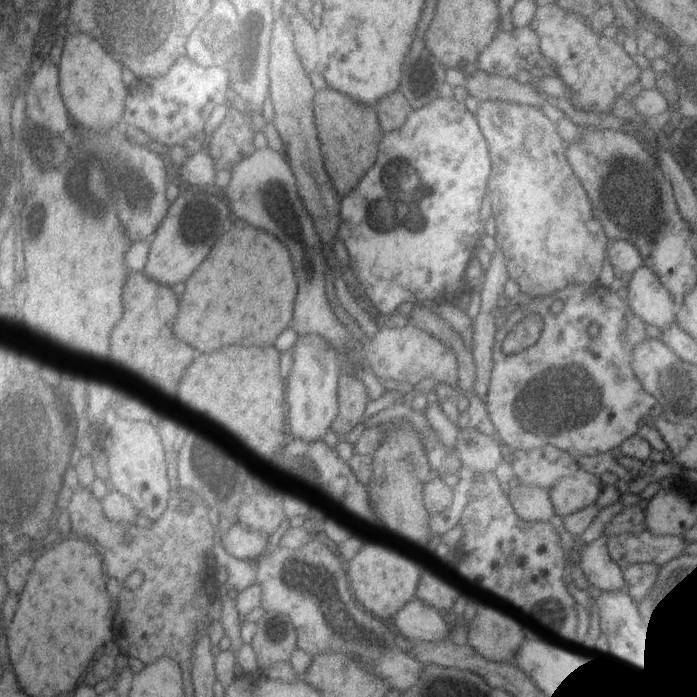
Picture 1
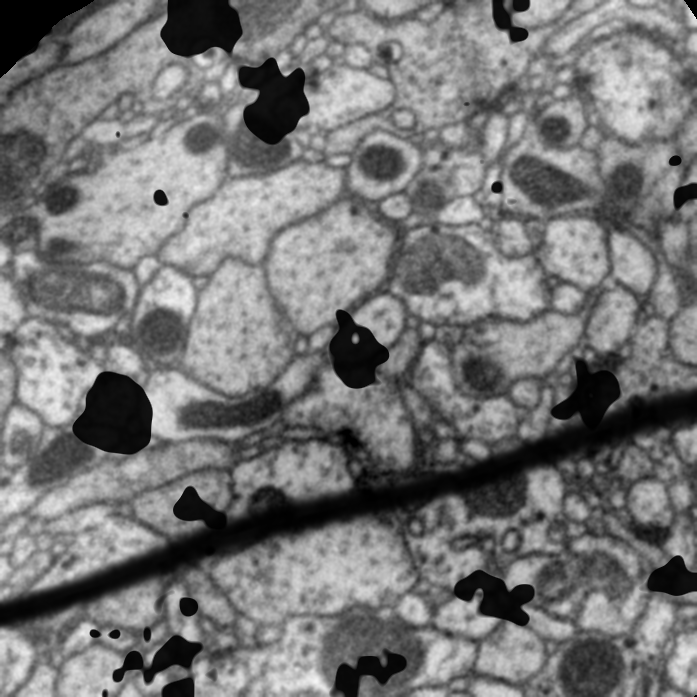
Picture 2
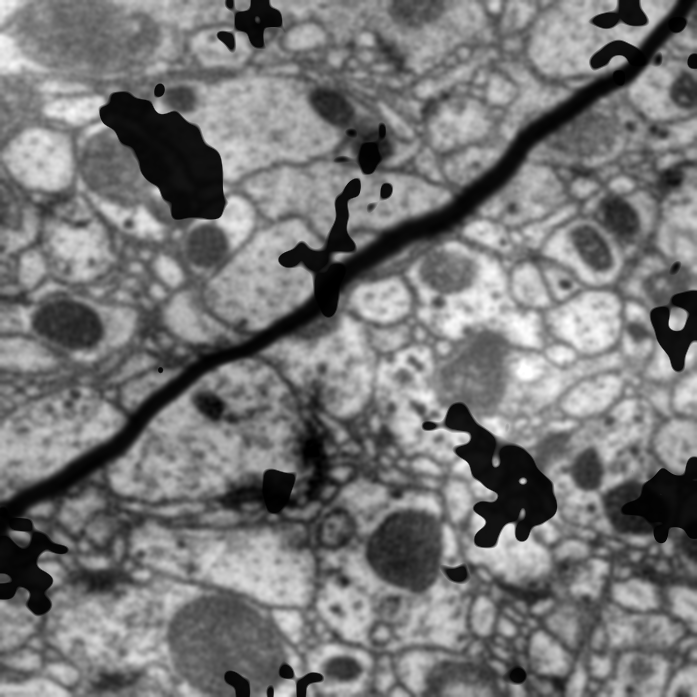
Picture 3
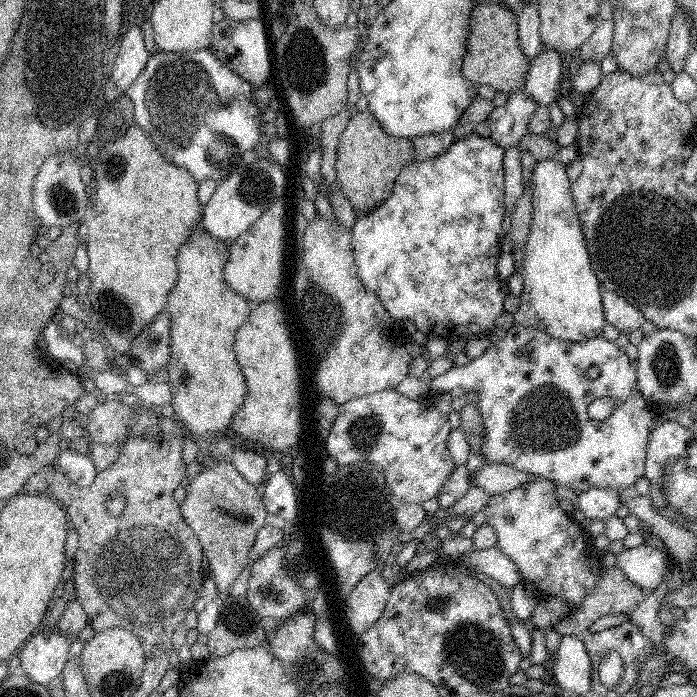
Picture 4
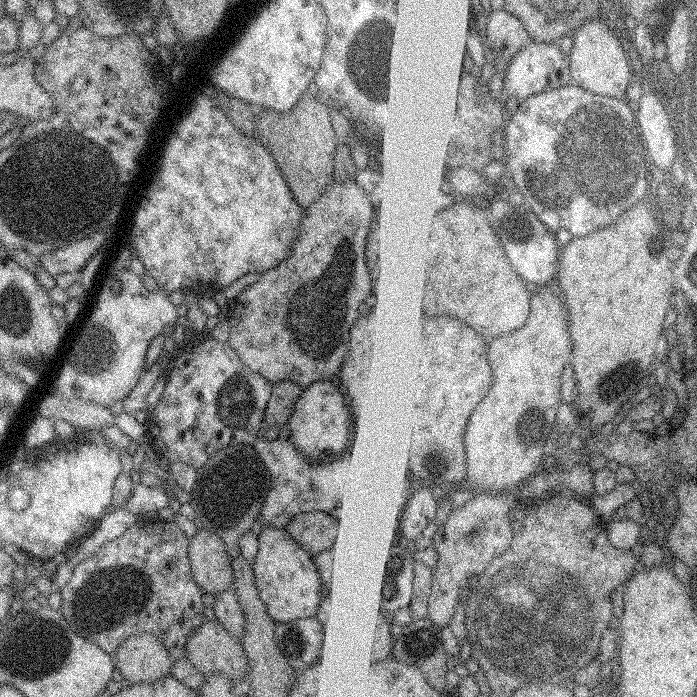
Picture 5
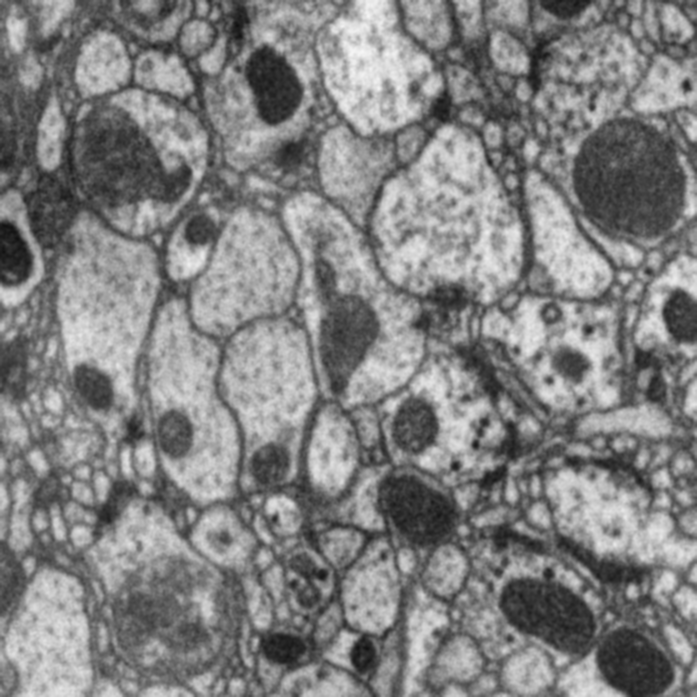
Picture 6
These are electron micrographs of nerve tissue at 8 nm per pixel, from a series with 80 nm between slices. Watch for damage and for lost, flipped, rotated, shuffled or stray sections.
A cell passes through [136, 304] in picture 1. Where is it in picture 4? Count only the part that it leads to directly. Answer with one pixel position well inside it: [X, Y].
[207, 380]

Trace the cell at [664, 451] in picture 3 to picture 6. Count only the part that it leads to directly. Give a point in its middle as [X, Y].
[529, 672]

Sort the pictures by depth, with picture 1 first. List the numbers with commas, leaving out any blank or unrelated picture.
1, 2, 3, 4, 5, 6

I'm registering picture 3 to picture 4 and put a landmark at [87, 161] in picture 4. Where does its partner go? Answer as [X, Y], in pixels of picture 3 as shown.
[184, 71]

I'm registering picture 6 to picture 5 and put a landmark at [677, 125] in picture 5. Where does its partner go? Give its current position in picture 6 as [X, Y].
[32, 125]

